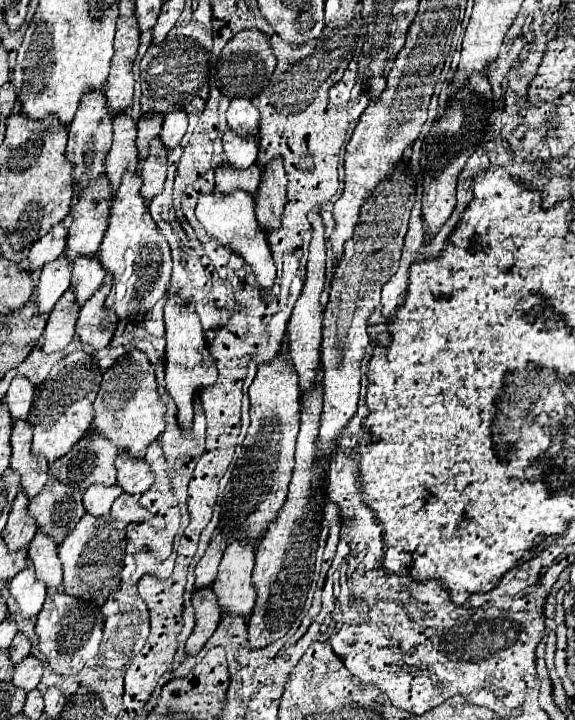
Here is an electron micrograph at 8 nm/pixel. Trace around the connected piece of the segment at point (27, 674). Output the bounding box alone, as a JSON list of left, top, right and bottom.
[13,654,45,690]

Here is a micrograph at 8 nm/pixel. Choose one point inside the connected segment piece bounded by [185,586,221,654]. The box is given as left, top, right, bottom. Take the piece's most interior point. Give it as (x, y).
(208, 612)

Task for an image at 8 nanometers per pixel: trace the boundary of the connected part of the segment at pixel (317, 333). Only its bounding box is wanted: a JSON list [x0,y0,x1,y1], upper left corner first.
[287,208,327,392]

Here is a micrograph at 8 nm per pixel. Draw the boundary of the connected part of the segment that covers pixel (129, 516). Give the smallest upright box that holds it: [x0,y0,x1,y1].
[111,492,149,524]

